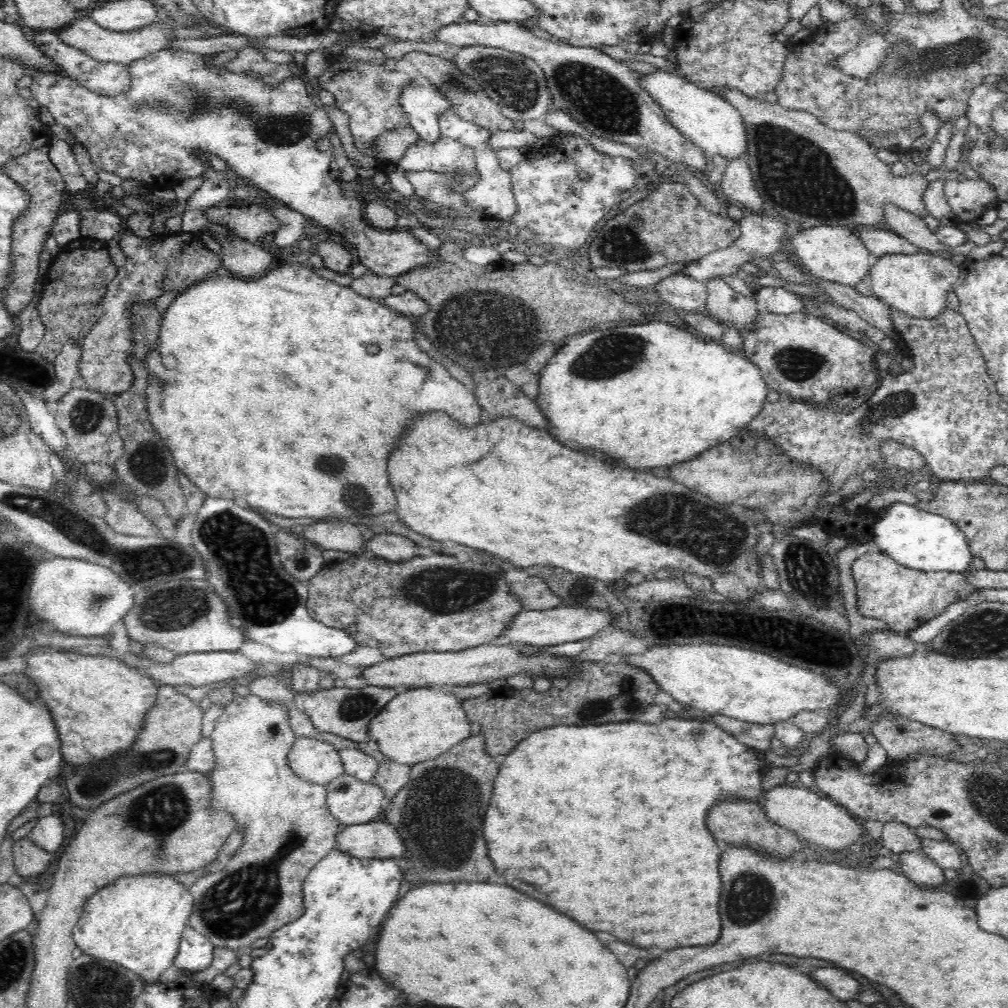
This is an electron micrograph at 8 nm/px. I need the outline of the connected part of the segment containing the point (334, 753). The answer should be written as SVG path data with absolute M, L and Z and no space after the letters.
M312 736L297 737L288 753L287 761L291 771L306 783L327 787L345 775L340 750L333 744Z

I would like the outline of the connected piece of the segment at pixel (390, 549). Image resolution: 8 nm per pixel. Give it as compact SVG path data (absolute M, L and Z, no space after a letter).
M391 532L375 534L372 540L366 542L366 546L370 552L394 562L416 557L420 550L420 546L412 542L408 536Z

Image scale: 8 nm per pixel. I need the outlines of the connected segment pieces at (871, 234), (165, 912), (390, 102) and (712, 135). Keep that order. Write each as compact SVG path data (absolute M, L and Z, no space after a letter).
M886 226L862 230L858 235L876 258L890 253L916 254L919 251L918 246Z
M139 873L138 876L120 876L118 880L104 885L87 897L82 914L74 925L73 938L81 953L118 962L144 976L148 985L155 984L176 958L182 931L189 922L193 904L192 893L173 874Z
M328 55L327 62L328 67L318 77L320 88L332 92L336 106L348 116L354 145L378 159L378 153L372 147L378 137L387 131L410 127L399 101L401 88L410 77L405 72L386 69L384 64L344 56Z
M658 69L646 74L640 85L652 95L652 98L664 109L671 124L693 144L696 144L706 156L722 156L729 161L746 158L748 152L747 124L742 113L727 100L708 90L676 76L667 70Z

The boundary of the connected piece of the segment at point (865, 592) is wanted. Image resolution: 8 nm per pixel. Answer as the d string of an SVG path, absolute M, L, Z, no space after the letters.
M875 551L859 556L852 564L857 585L857 610L862 616L876 618L888 628L907 633L928 620L940 616L954 602L968 600L972 594L982 592L968 581L968 573L950 571L924 572L896 562L884 552Z

